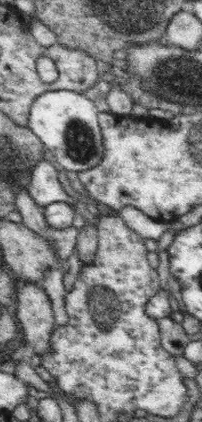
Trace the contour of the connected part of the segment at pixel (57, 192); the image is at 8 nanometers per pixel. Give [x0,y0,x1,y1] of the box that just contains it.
[29,159,77,210]

